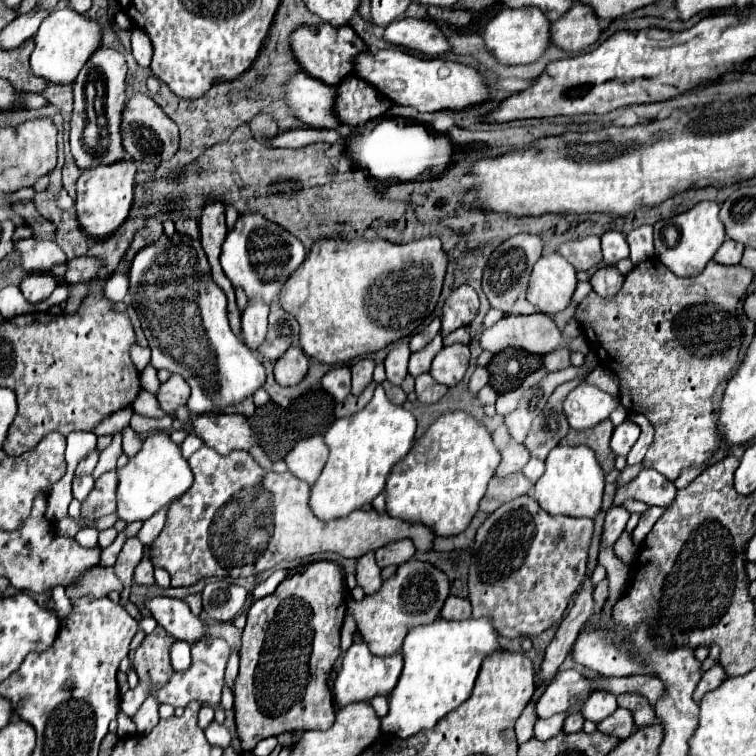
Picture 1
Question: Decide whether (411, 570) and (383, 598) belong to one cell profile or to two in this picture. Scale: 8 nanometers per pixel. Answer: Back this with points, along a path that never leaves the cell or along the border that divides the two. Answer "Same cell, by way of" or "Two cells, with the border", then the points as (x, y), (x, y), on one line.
Same cell, by way of (403, 574)

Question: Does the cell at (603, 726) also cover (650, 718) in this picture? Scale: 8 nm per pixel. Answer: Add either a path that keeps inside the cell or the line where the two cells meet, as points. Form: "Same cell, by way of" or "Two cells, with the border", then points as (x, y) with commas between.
Two cells, with the border (618, 707), (623, 707), (624, 709), (628, 709), (628, 711), (630, 711), (631, 716), (634, 720), (635, 728)

